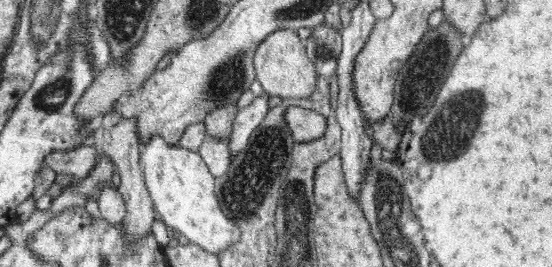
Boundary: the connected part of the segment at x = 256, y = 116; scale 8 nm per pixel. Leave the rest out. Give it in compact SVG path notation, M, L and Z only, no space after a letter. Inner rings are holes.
M264 91L261 97L255 97L255 99L251 101L251 105L237 109L232 125L232 133L229 135L231 138L231 143L229 143L229 150L231 150L231 157L229 157L230 162L249 144L251 132L256 127L259 127L259 124L270 111L269 99L270 96Z

